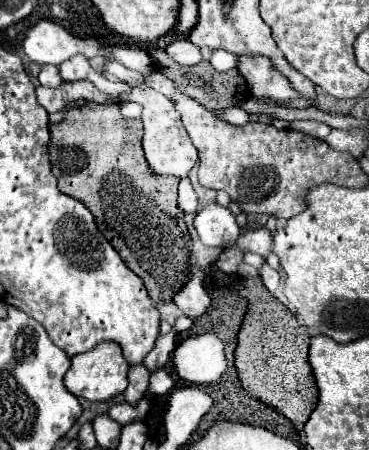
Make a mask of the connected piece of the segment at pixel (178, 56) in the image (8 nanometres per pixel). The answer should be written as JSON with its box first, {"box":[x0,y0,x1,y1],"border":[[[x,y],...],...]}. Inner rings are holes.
{"box":[166,39,202,65],"border":[[[176,39],[166,47],[166,53],[180,65],[196,65],[202,61],[200,49],[188,39]]]}

